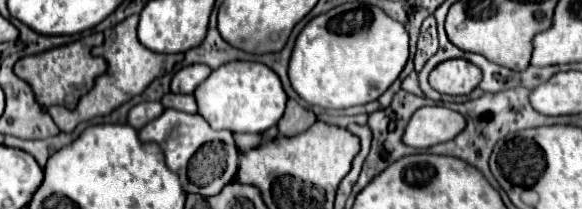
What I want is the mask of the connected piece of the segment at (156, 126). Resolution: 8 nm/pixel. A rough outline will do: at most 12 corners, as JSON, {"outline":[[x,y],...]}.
{"outline":[[165,110],[139,130],[157,142],[185,192],[191,156],[211,140],[225,140],[199,114]]}

